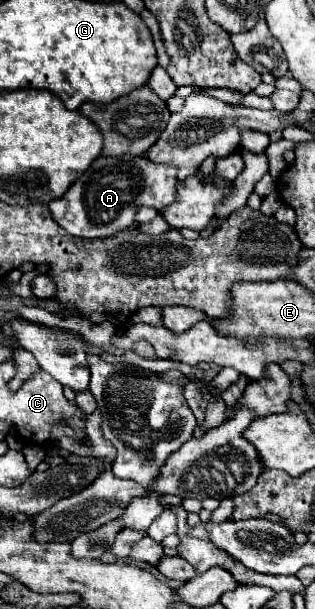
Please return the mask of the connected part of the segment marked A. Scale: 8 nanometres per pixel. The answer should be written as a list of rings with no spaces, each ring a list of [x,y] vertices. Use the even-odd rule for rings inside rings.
[[[99,156],[85,174],[61,196],[49,202],[51,216],[71,236],[107,238],[133,226],[141,206],[163,210],[177,200],[177,166],[157,164],[147,156]]]

